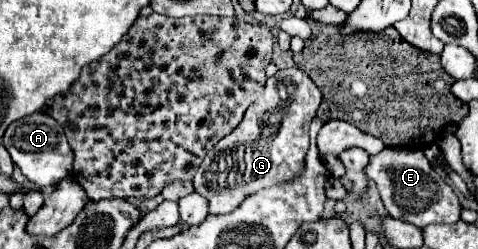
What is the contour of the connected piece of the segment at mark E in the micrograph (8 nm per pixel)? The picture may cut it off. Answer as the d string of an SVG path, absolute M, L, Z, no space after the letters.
M384 148L380 154L370 156L364 174L376 182L382 202L392 218L410 222L418 228L424 228L432 222L454 224L460 220L460 200L456 198L454 190L440 178L440 172L434 170L422 150Z

